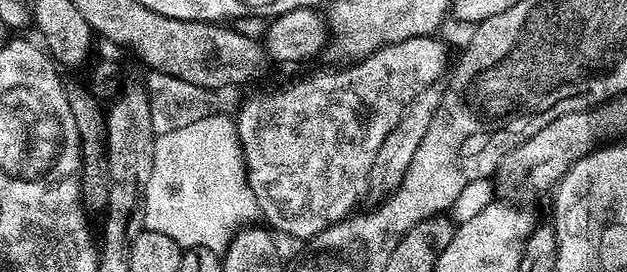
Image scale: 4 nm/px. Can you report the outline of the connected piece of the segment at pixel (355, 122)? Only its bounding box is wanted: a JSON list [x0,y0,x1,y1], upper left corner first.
[238,36,449,240]

